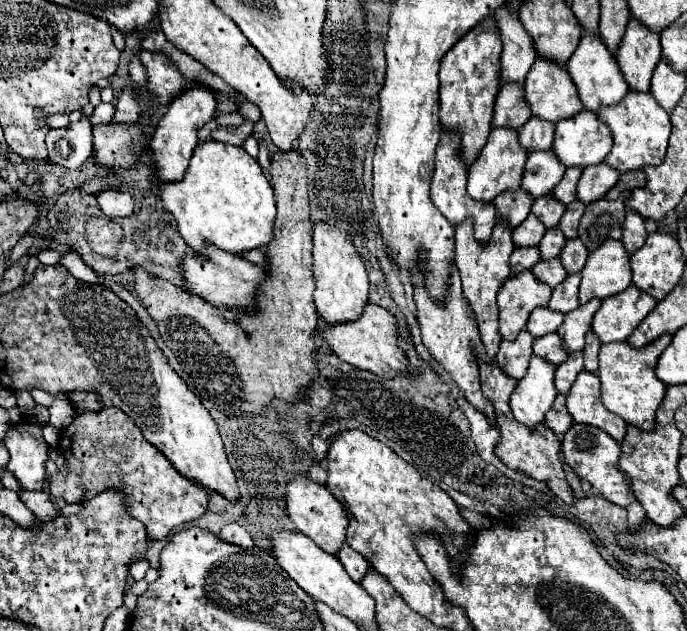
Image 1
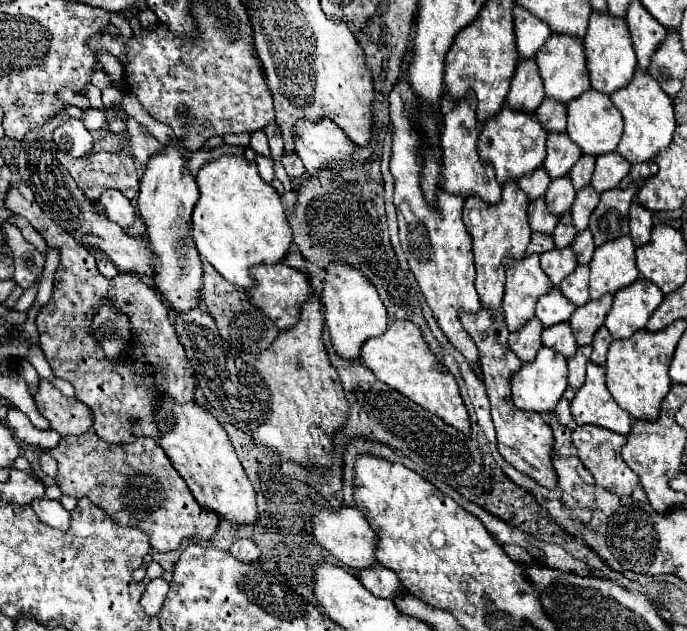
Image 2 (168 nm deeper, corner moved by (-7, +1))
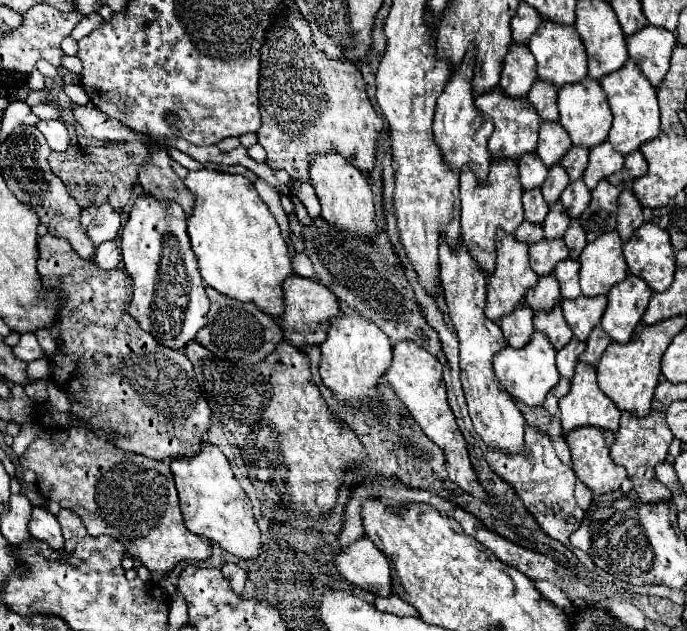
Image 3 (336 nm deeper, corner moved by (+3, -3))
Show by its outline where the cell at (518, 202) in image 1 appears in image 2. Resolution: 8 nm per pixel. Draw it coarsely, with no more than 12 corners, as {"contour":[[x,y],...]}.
{"contour":[[538,167],[534,175],[518,179],[518,185],[530,199],[546,193],[550,175]]}

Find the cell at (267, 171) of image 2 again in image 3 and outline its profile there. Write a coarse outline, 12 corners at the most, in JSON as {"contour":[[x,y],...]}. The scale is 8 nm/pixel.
{"contour":[[256,177],[254,187],[280,223],[282,235],[292,253],[288,219],[280,205],[280,195],[264,179]]}

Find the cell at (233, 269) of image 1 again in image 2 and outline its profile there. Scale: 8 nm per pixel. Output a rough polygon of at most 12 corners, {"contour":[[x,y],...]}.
{"contour":[[284,263],[254,267],[248,291],[280,331],[312,297],[308,275]]}

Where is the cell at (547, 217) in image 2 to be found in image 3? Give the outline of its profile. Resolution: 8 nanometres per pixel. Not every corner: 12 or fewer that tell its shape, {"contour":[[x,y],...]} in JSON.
{"contour":[[540,187],[526,191],[526,221],[542,225],[550,207]]}

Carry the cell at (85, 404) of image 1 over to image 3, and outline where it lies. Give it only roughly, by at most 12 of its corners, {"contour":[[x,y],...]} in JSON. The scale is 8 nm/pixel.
{"contour":[[38,239],[62,291],[50,381],[80,425],[156,461],[210,425],[186,355],[132,279]]}

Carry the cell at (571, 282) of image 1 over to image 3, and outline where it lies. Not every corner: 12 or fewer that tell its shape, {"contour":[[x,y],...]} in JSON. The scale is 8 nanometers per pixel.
{"contour":[[566,259],[554,269],[564,299],[580,297],[580,263]]}

